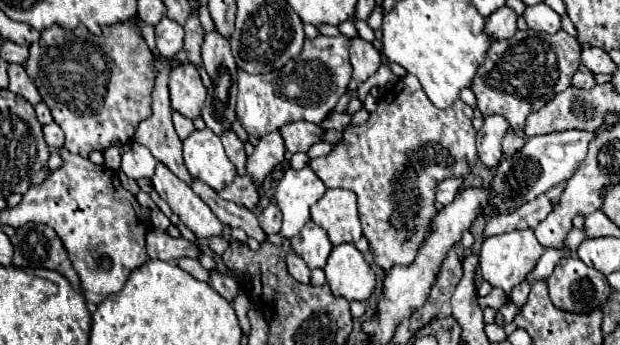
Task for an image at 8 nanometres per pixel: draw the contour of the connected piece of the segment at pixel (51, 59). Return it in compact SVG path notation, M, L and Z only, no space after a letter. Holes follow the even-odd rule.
M136 17L104 27L102 29L104 37L84 37L84 35L92 35L88 33L88 29L84 29L84 25L80 25L78 29L64 29L60 25L52 25L44 29L40 41L30 47L30 57L24 67L32 83L40 91L42 101L52 111L54 121L62 127L66 135L64 147L70 153L88 157L90 151L106 151L112 145L132 141L132 133L136 131L136 125L148 119L152 113L152 89L154 89L156 75L154 75L152 53L140 34L140 25L136 23ZM114 59L120 61L128 59L130 65L118 67Z

